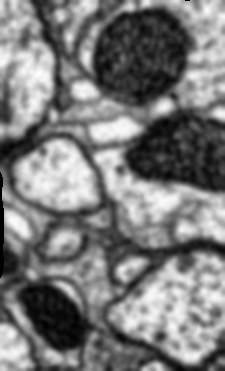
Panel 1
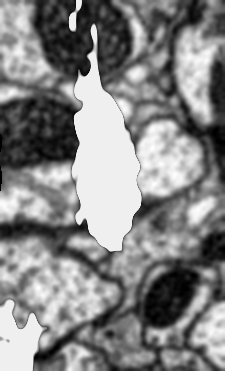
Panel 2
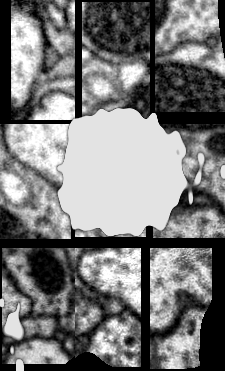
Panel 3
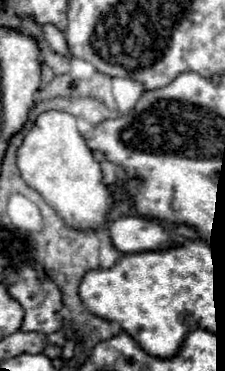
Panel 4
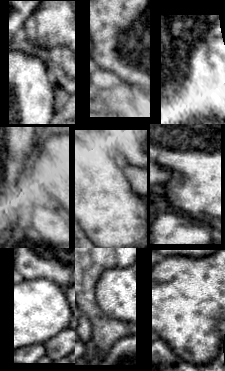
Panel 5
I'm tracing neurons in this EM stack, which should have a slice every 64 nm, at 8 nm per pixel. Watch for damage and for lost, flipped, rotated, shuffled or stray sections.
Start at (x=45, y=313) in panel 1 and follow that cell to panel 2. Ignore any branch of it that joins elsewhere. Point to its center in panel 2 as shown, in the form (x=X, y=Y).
(x=172, y=295)

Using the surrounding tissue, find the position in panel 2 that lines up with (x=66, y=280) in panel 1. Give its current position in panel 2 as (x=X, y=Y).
(x=160, y=259)

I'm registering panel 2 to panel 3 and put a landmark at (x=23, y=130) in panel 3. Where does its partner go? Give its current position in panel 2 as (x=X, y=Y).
(x=179, y=162)

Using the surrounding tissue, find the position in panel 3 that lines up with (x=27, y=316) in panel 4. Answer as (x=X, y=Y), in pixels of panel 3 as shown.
(x=39, y=298)

